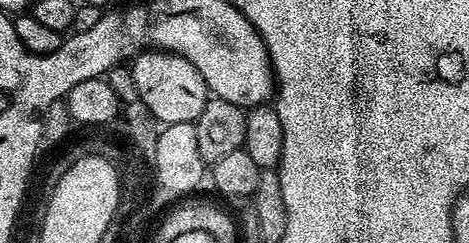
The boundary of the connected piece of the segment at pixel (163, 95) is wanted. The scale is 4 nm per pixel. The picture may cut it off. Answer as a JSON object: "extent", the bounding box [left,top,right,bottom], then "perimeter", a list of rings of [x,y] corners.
{"extent":[129,48,208,123],"perimeter":[[[150,48],[137,55],[129,63],[129,67],[132,80],[136,80],[139,99],[151,109],[152,116],[157,118],[159,123],[194,123],[200,112],[204,112],[204,104],[208,101],[206,81],[182,55]]]}

